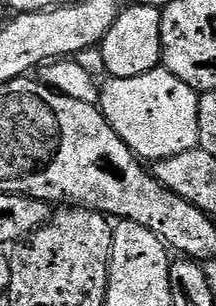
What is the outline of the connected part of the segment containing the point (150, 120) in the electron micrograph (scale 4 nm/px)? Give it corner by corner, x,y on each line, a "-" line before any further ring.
158,67
136,78
112,77
103,82
97,104
113,131
117,131
119,138
135,152
136,157
154,163
198,146
200,94
193,87
181,83
177,75

